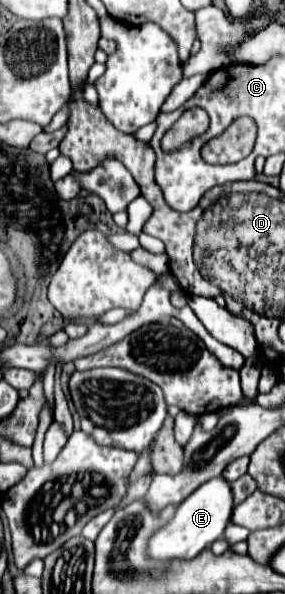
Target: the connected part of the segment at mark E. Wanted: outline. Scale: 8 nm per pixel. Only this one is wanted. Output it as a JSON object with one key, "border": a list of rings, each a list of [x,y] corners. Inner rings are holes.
{"border":[[[213,478],[211,482],[205,482],[199,486],[181,506],[177,506],[177,512],[173,520],[169,520],[149,542],[149,556],[155,560],[169,560],[169,558],[195,558],[201,550],[209,548],[217,538],[223,538],[225,526],[231,520],[235,502],[233,502],[233,490],[231,484],[225,482],[225,478]]]}

